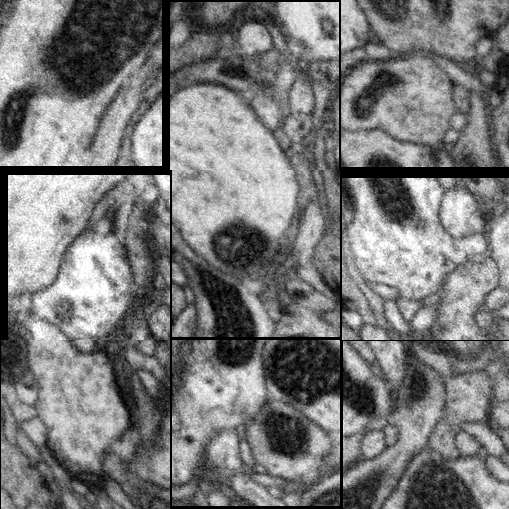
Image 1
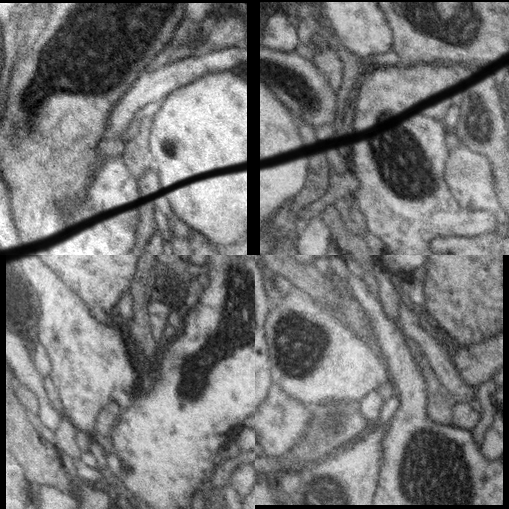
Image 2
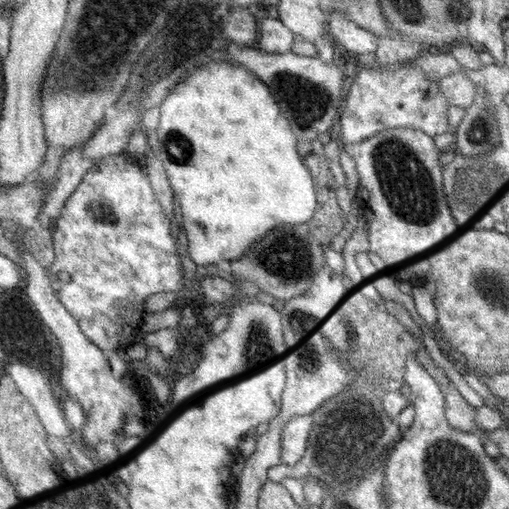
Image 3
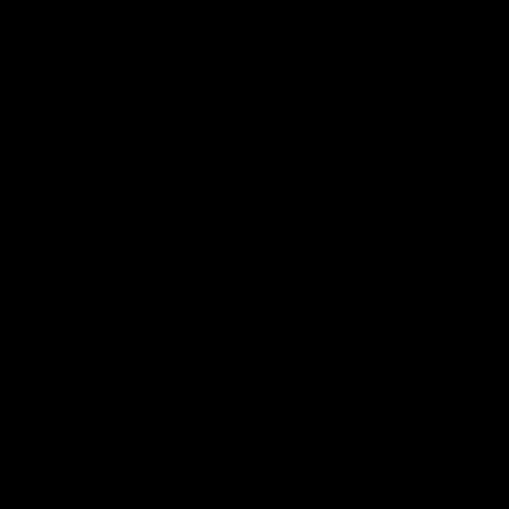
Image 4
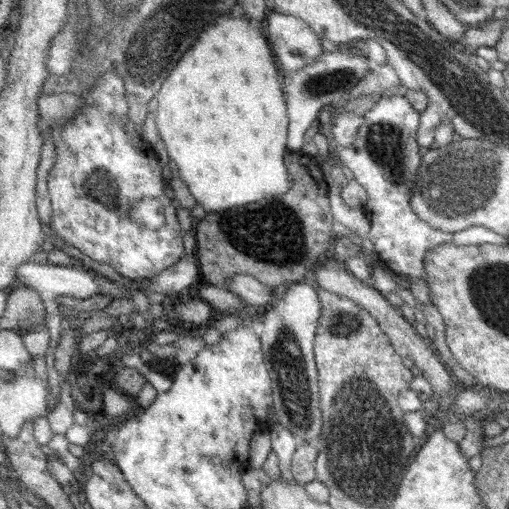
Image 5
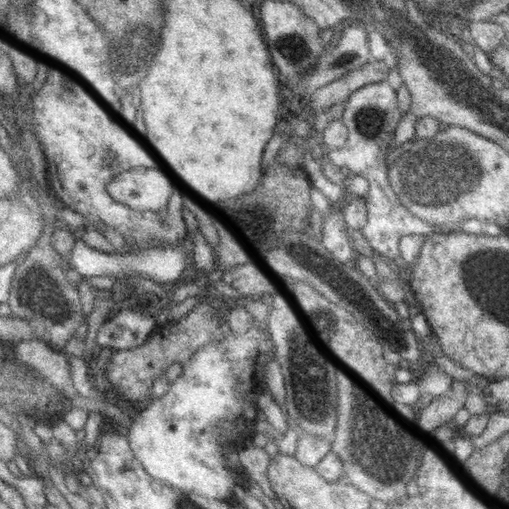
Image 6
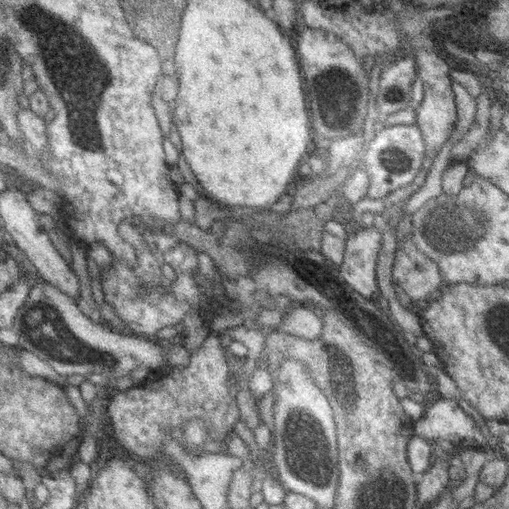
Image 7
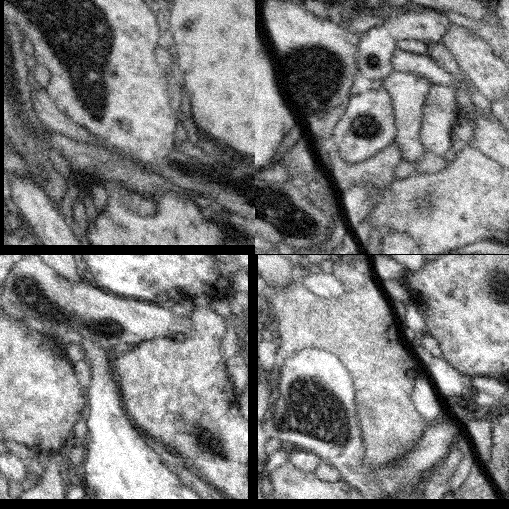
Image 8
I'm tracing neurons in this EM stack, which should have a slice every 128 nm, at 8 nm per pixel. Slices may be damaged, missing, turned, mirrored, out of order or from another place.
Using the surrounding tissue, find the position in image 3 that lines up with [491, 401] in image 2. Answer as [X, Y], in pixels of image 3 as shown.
[508, 406]

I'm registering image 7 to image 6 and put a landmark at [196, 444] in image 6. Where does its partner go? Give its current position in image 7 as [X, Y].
[191, 489]

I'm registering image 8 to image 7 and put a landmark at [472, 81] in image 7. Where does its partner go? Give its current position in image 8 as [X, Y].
[447, 47]

